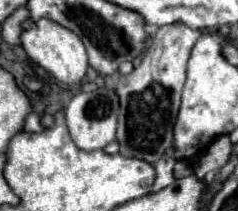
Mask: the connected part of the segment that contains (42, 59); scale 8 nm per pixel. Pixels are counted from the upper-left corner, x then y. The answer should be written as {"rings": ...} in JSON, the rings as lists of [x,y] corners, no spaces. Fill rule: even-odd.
{"rings":[[[48,18],[32,22],[30,30],[22,32],[22,46],[24,46],[26,54],[32,58],[32,62],[42,66],[60,84],[78,84],[86,76],[88,56],[86,56],[86,48],[82,44],[82,40],[72,30],[52,22]]]}

